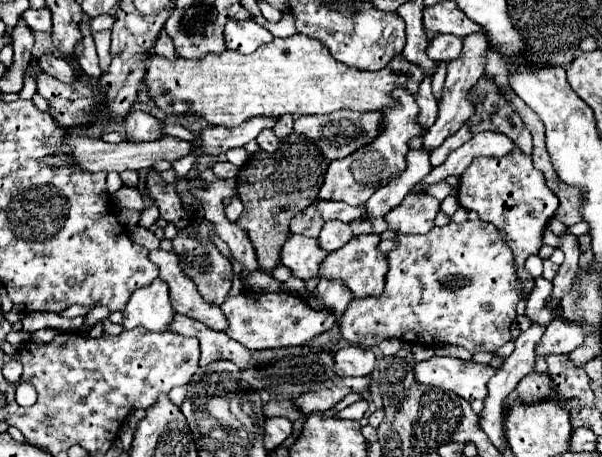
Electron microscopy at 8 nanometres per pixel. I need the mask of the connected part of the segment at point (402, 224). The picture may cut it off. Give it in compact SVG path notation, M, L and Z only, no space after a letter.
M409 193L401 205L395 207L395 211L389 211L385 215L389 229L399 229L401 233L429 233L435 227L435 215L439 213L439 201L429 195L415 195Z

